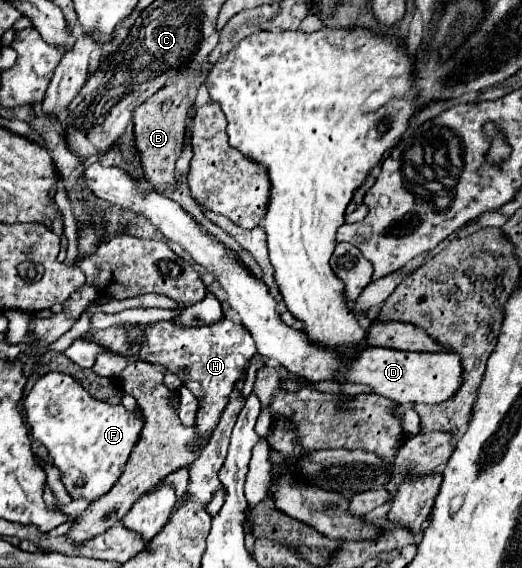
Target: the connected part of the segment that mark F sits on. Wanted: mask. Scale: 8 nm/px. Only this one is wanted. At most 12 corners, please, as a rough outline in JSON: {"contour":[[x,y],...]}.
{"contour":[[44,374],[22,406],[74,500],[114,486],[142,414]]}

